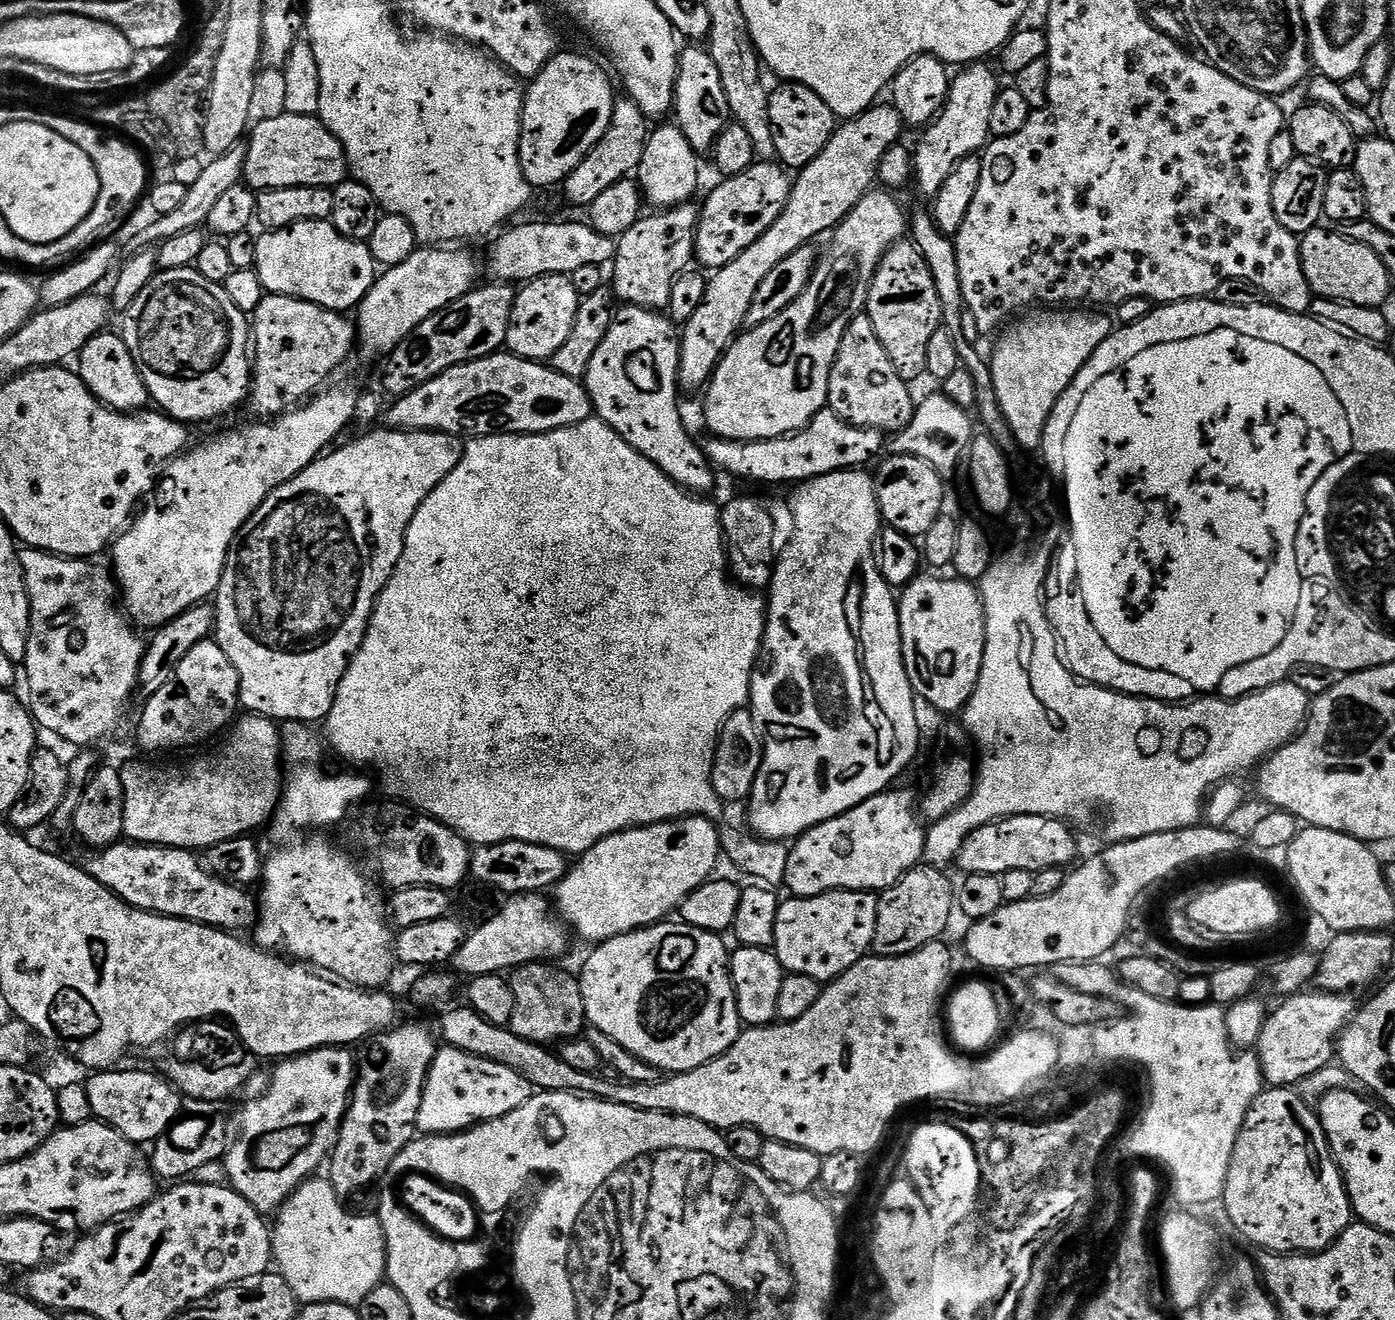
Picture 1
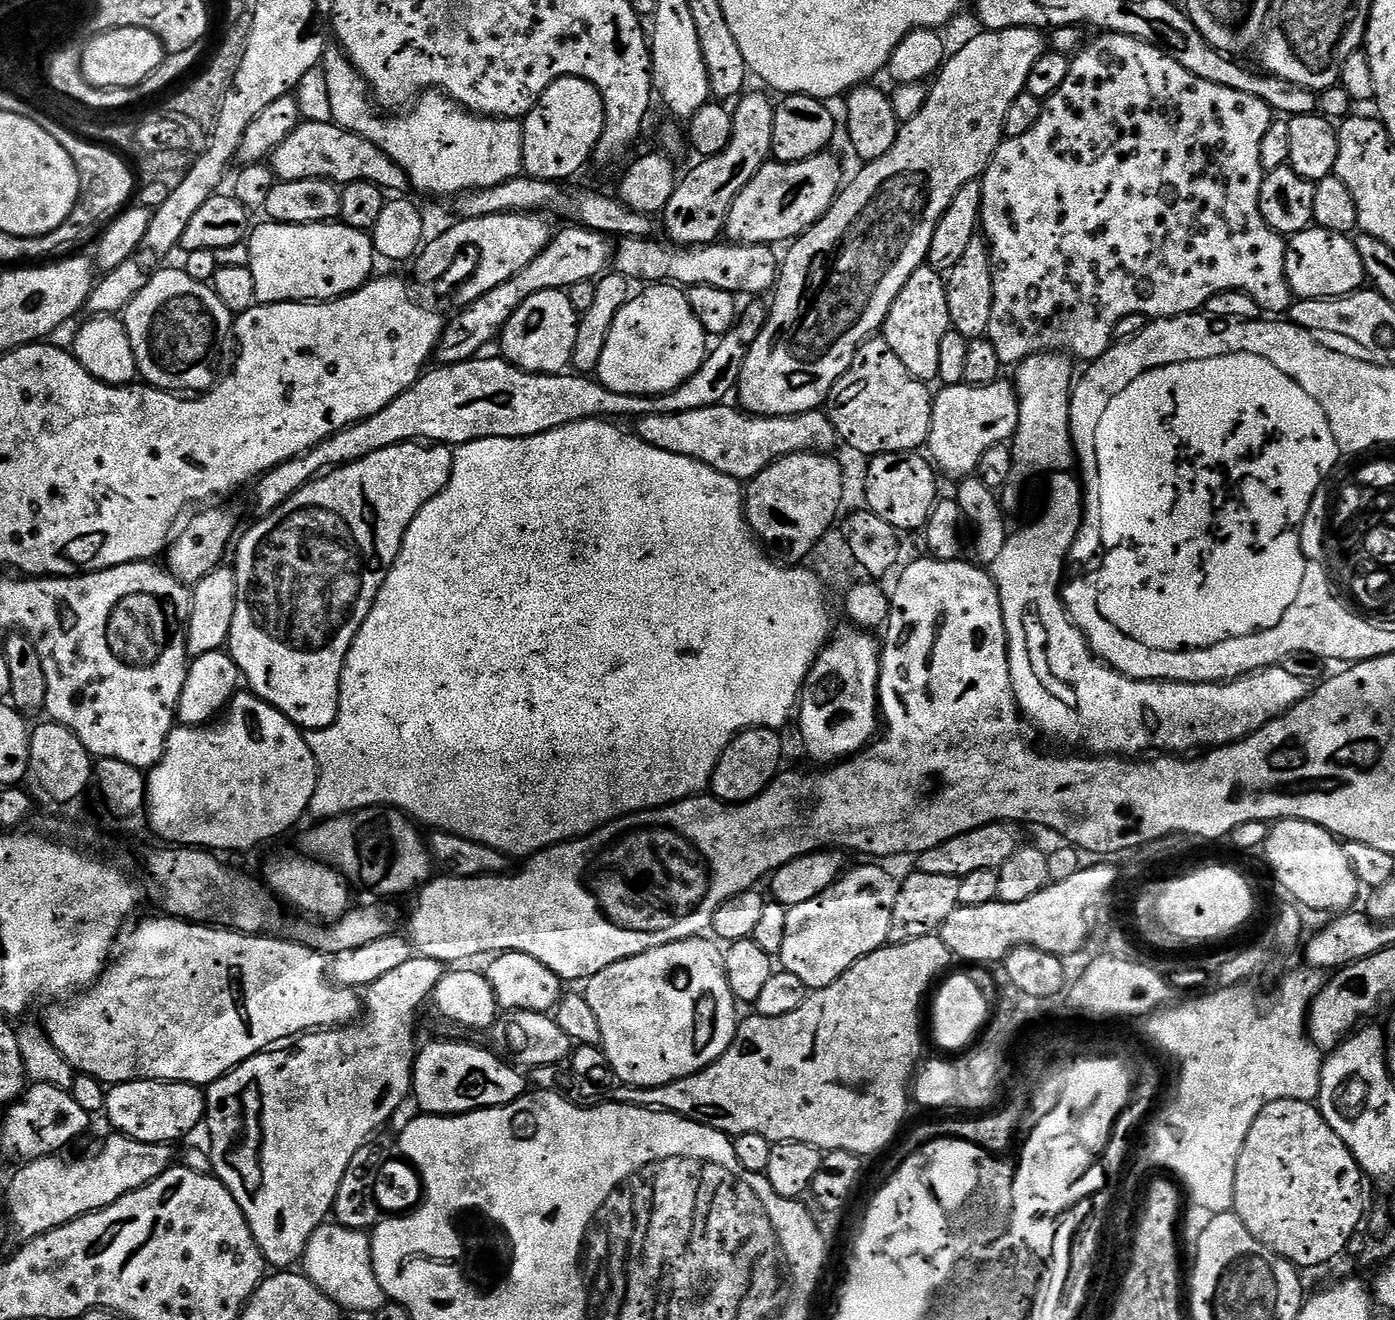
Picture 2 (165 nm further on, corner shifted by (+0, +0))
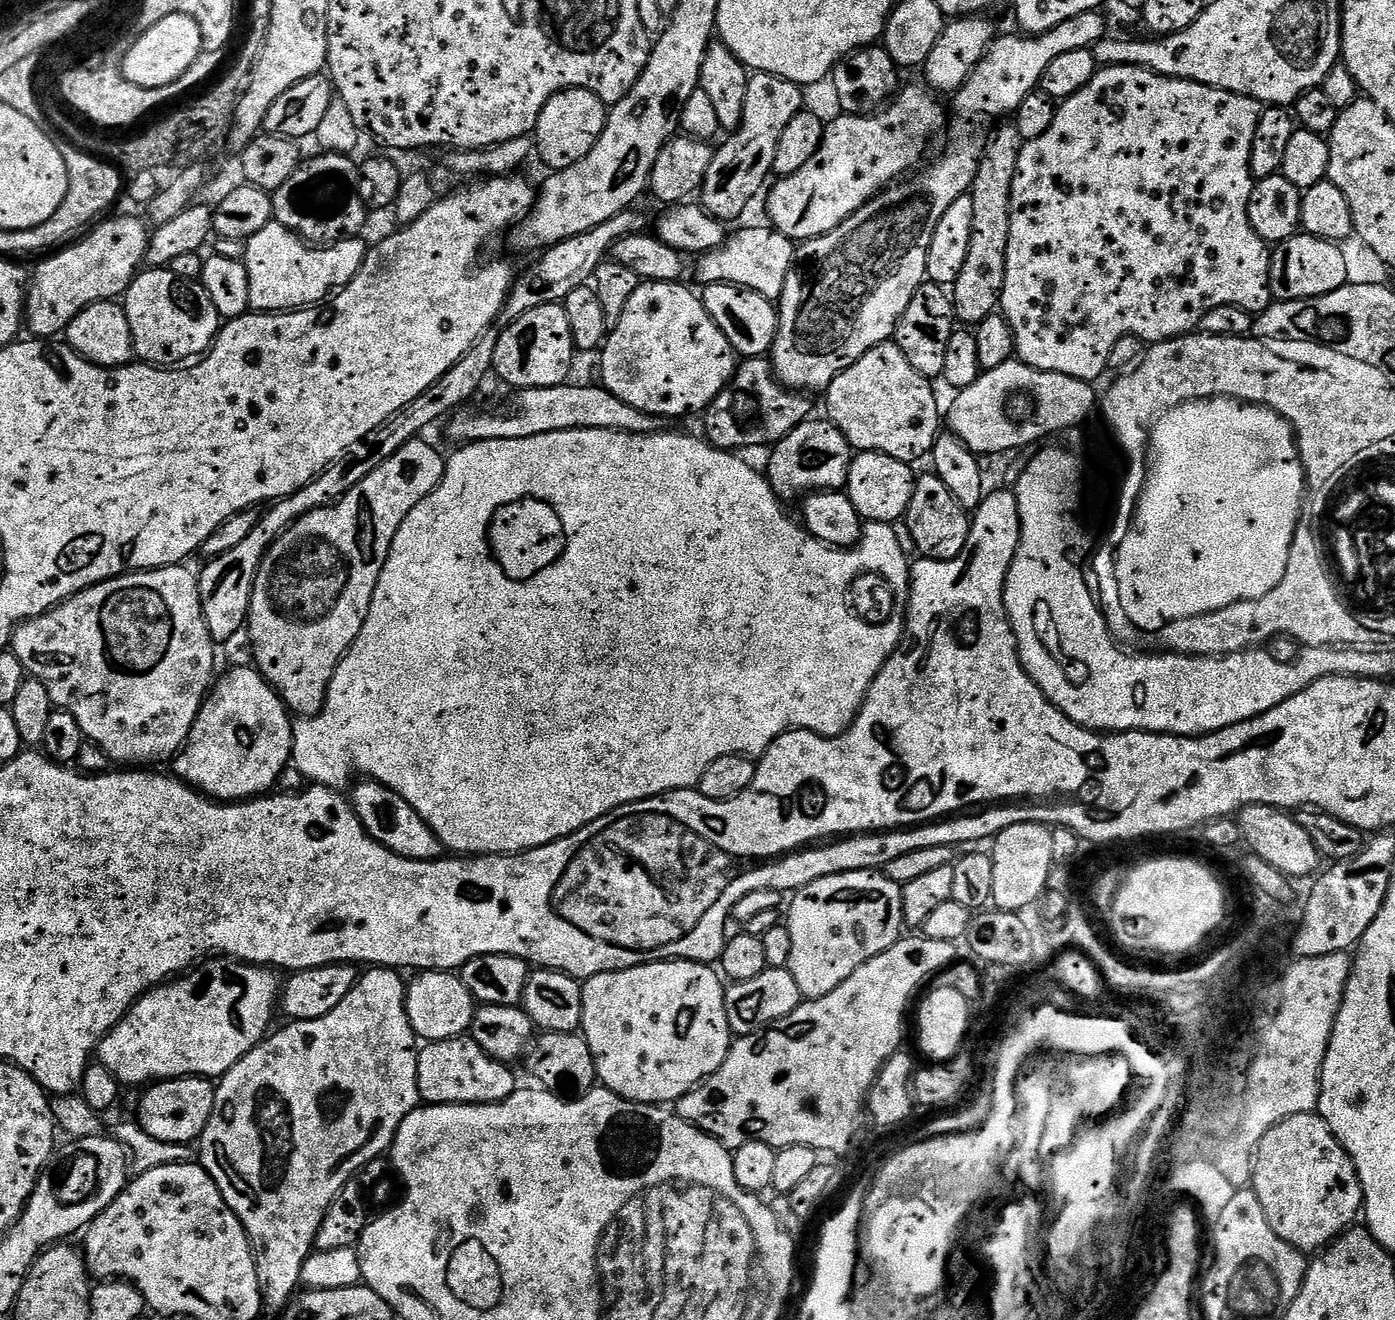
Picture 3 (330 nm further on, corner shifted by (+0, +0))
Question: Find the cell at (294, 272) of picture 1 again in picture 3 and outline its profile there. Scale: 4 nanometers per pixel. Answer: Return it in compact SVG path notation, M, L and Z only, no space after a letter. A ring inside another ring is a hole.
M275 222L268 224L258 234L250 237L246 243L246 258L243 260L250 274L250 309L256 314L271 314L274 312L291 312L309 306L319 305L327 301L337 290L345 288L358 274L362 262L369 250L363 239L353 238L339 240L337 244L313 246L300 239L296 233L286 226Z

